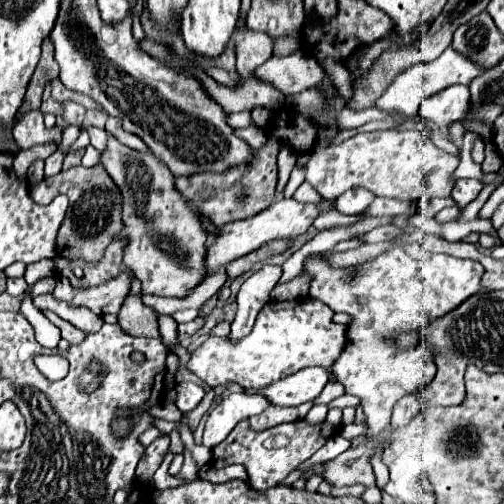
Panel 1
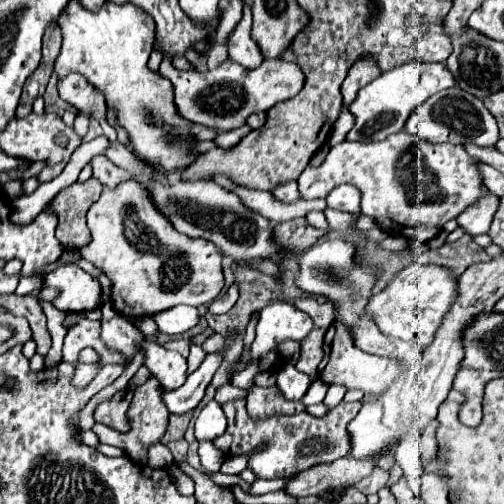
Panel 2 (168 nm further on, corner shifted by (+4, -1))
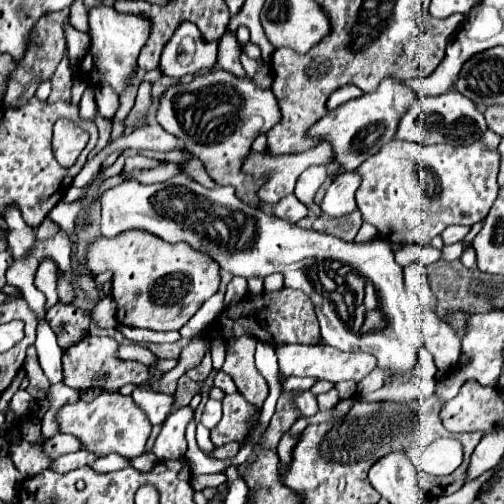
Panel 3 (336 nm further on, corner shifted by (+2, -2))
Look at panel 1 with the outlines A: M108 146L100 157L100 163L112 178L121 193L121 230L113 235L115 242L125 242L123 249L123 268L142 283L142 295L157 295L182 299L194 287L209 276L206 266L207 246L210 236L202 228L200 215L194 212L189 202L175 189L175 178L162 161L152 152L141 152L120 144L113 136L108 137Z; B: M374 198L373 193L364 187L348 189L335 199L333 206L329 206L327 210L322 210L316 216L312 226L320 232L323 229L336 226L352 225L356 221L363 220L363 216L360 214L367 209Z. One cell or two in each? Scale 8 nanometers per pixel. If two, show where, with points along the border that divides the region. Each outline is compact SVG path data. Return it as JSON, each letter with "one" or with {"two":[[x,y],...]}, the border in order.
{"A":"one","B":{"two":[[334,205],[340,212],[346,215],[359,215]]}}

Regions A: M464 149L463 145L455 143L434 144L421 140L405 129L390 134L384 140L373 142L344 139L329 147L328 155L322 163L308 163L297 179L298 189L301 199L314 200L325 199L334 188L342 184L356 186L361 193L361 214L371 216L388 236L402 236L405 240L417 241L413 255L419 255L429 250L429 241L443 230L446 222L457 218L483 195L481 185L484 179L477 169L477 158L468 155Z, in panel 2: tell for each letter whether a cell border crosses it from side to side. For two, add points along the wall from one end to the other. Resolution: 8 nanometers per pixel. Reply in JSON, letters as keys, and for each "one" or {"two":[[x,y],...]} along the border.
{"A":"one"}

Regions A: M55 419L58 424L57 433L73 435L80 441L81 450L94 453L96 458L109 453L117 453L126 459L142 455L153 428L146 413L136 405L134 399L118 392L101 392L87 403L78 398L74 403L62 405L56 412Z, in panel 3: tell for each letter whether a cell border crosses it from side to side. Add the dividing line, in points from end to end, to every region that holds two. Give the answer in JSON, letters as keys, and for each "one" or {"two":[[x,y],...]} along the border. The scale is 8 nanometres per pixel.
{"A":"one"}

